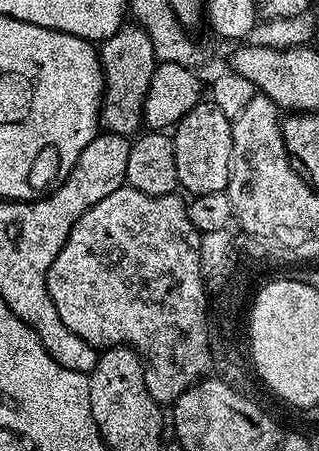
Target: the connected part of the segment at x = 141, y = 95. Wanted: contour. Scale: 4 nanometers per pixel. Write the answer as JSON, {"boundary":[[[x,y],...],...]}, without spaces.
{"boundary":[[[122,26],[99,48],[101,74],[105,80],[105,90],[101,93],[99,124],[104,131],[126,138],[142,131],[145,99],[151,86],[151,74],[159,63],[151,46],[151,38],[140,26],[132,27]]]}

